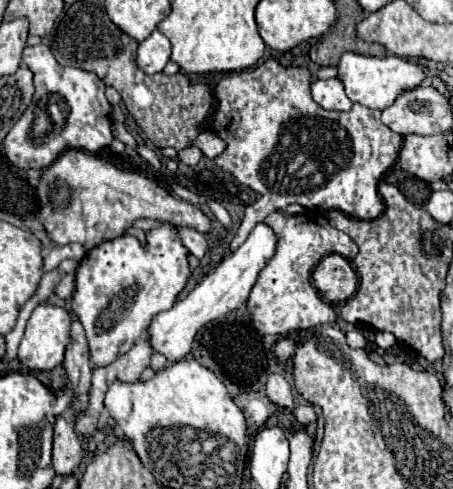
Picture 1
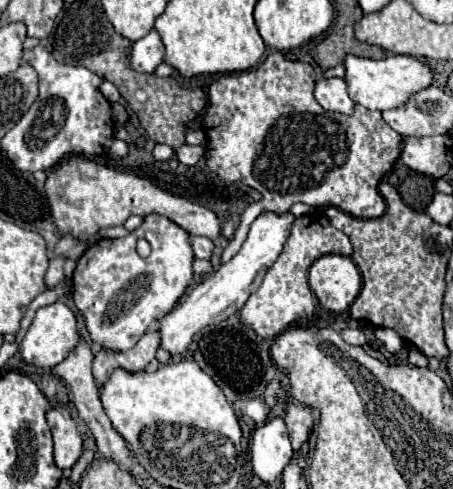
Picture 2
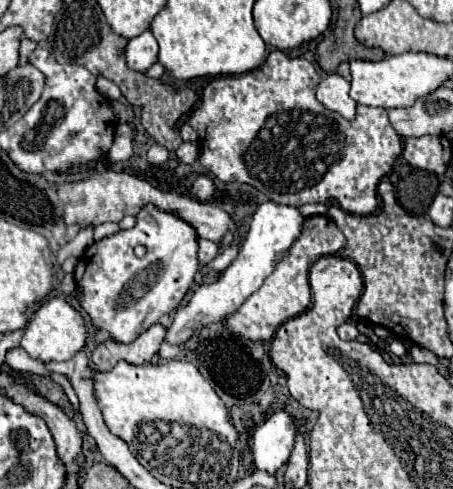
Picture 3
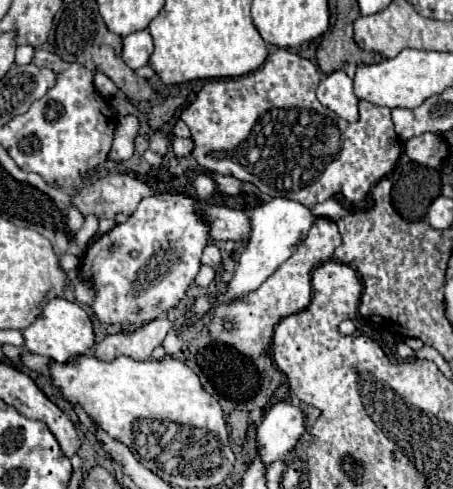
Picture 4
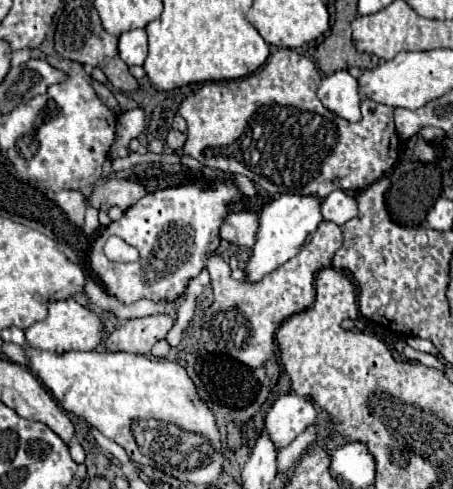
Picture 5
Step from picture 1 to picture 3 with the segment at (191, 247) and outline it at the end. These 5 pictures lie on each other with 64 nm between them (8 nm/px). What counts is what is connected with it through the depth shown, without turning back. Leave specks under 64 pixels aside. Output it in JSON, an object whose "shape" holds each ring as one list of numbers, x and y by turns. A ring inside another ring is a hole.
{"shape":[[198,238,198,260,200,262,210,262,210,260,216,258,216,254,218,254,218,244,216,242]]}

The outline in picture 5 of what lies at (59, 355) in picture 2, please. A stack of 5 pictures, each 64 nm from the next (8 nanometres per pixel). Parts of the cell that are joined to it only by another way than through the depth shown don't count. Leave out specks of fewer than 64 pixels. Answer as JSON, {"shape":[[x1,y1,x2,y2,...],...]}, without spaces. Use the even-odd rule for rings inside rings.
{"shape":[[66,298,66,300,50,302,48,304,48,316,44,320,32,324,24,332,26,332,26,340,32,348,64,354,64,352,72,352,72,350,84,350,84,352,94,350,102,340,102,328,104,326,94,312,80,306,72,298]]}

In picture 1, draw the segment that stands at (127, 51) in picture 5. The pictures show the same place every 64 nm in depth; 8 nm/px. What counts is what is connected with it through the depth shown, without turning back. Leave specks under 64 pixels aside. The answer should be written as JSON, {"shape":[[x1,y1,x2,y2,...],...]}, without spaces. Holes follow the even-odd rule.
{"shape":[[154,30,152,36,140,42,138,46,138,66,146,74,158,74,170,62,170,54,172,54,170,40,162,32]]}

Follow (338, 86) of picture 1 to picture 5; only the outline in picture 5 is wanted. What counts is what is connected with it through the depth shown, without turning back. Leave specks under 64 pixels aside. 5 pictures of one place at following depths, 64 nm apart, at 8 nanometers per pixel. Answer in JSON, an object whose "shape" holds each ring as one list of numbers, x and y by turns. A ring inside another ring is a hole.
{"shape":[[338,70,326,76,318,88,320,102,340,118,348,122,360,120,360,94,358,82,348,74,348,70]]}

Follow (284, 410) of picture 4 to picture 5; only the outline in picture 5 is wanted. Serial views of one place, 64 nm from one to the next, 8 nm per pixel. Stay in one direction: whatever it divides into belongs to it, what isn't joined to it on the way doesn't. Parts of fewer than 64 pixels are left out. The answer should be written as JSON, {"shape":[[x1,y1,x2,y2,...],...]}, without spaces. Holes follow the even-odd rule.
{"shape":[[298,394,280,396,264,420,264,430,276,450,286,448,298,434,302,434,316,418,316,410,310,398]]}

